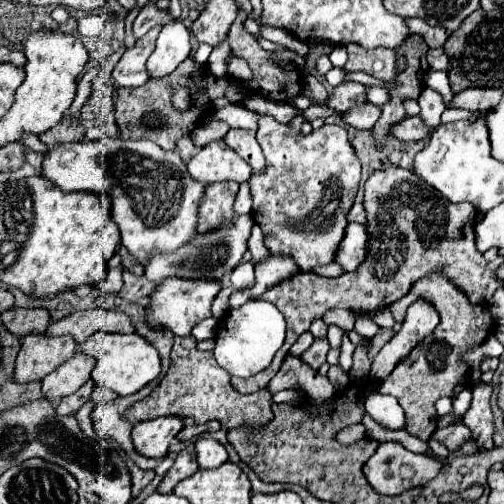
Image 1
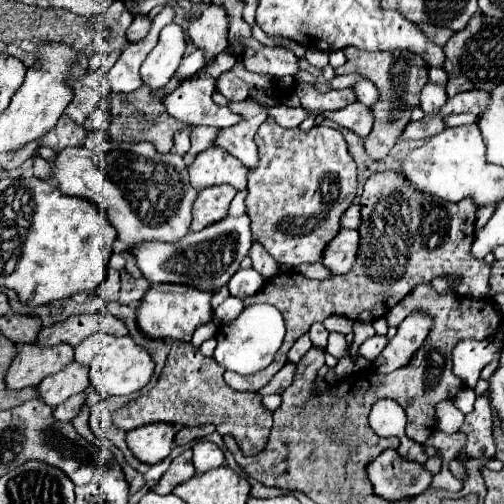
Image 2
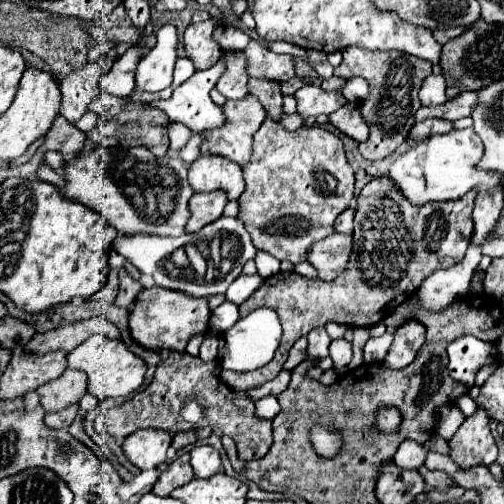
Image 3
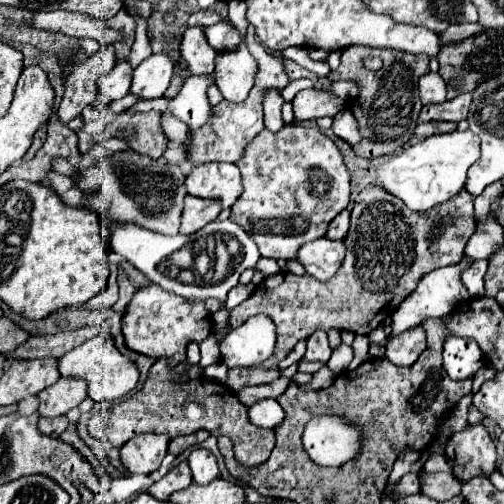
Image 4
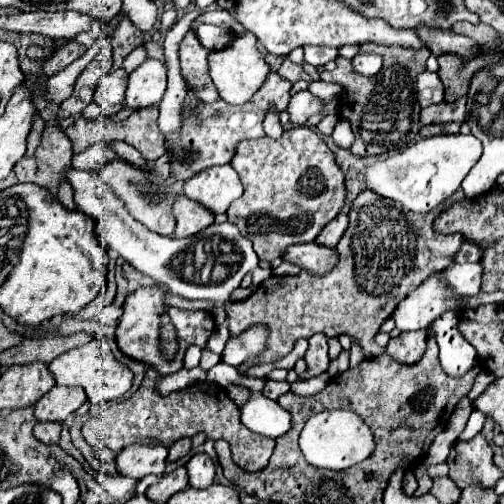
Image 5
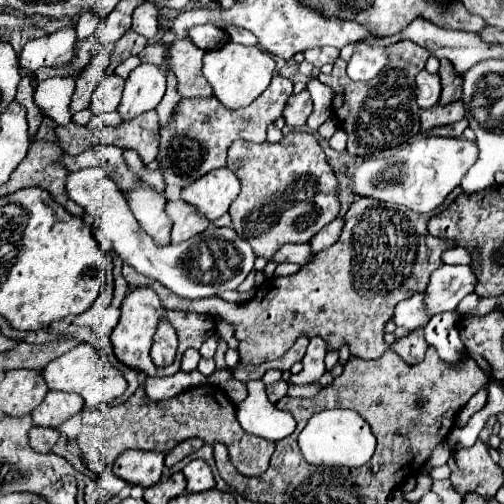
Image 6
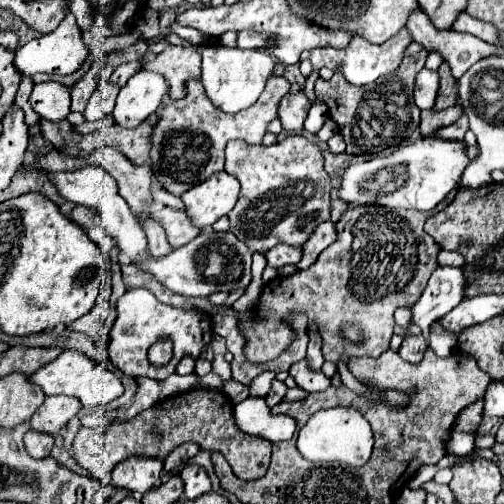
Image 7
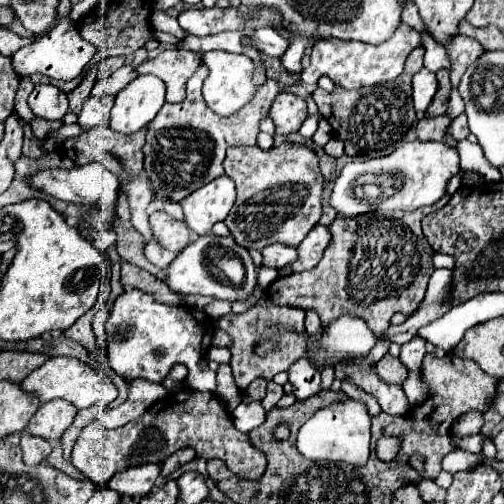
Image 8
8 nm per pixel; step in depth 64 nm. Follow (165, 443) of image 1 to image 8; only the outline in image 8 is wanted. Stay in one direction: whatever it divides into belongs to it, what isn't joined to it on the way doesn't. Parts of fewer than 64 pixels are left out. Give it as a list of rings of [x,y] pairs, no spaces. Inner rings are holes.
[[[144,464],[144,468],[128,468],[128,472],[120,472],[120,476],[110,480],[108,488],[118,492],[122,498],[142,498],[150,494],[158,476],[160,466]]]

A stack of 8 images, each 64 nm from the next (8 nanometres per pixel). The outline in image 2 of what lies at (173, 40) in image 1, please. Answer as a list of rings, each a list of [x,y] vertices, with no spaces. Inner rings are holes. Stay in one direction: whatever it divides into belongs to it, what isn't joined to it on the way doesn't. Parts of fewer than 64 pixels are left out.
[[[168,24],[160,32],[160,40],[140,66],[142,84],[148,88],[164,88],[176,72],[186,50],[184,32],[178,24]]]

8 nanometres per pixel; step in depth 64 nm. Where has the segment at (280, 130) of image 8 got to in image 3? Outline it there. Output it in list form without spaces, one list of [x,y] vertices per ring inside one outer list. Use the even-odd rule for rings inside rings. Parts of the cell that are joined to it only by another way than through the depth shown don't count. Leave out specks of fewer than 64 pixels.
[[[304,86],[294,94],[298,106],[296,112],[306,120],[318,114],[332,114],[346,104],[346,98],[340,92],[324,92],[320,86]]]

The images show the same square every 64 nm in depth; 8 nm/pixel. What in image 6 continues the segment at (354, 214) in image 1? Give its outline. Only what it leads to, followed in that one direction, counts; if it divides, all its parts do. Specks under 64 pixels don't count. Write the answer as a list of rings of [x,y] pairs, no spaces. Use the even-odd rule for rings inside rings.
[[[336,218],[332,220],[330,224],[326,224],[316,236],[312,236],[310,240],[310,248],[312,248],[312,256],[316,256],[320,250],[324,248],[330,248],[338,238],[340,238],[340,228],[344,226],[344,220],[342,218]]]

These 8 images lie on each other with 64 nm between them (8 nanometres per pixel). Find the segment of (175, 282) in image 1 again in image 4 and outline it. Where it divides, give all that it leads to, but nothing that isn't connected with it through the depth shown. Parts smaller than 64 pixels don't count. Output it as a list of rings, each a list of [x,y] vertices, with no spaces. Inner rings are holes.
[[[156,284],[136,290],[126,312],[122,316],[122,334],[128,348],[150,358],[166,358],[168,366],[178,366],[186,360],[186,346],[190,342],[202,342],[212,332],[212,316],[204,308],[204,302],[190,304],[184,298],[162,290]]]

